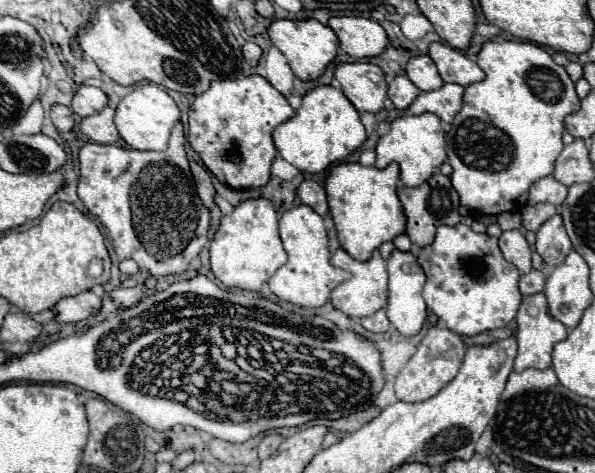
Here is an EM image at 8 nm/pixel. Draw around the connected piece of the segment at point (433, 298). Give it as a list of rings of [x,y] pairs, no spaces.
[[[469,225],[437,229],[437,237],[431,245],[419,249],[417,261],[427,275],[423,297],[427,307],[457,335],[479,335],[483,331],[509,325],[521,305],[519,293],[519,269],[505,261],[497,239],[487,233],[475,233]]]

